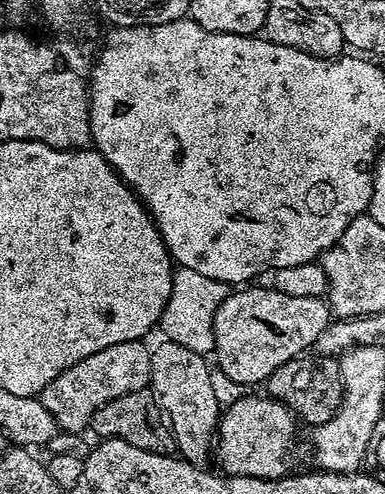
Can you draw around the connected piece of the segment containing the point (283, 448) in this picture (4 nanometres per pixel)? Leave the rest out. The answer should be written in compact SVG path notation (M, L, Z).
M254 392L247 398L238 396L225 407L216 435L216 458L222 461L225 473L239 478L287 477L290 466L290 445L294 442L296 419L282 402L269 396L257 398Z

